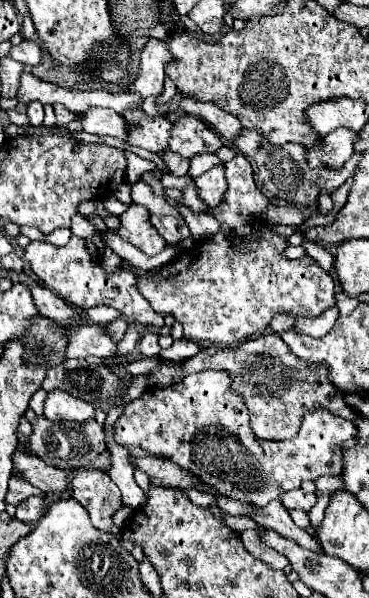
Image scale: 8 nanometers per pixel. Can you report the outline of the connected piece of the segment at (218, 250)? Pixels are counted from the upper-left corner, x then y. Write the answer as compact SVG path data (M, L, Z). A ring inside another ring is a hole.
M238 154L230 162L224 164L228 190L214 210L214 218L220 222L220 232L212 236L212 240L196 240L190 248L182 248L174 260L158 268L152 278L138 276L138 288L144 298L152 304L152 308L160 316L174 316L176 322L184 326L184 338L194 342L212 342L212 344L232 344L244 342L254 334L262 334L272 320L272 314L278 310L296 314L296 316L318 316L326 308L334 306L334 280L322 278L326 272L320 270L319 264L312 258L304 256L299 259L288 260L284 250L288 246L288 238L276 234L276 226L270 220L262 218L262 212L270 208L270 198L264 196L252 178L250 162ZM240 246L248 246L250 250L242 252Z

